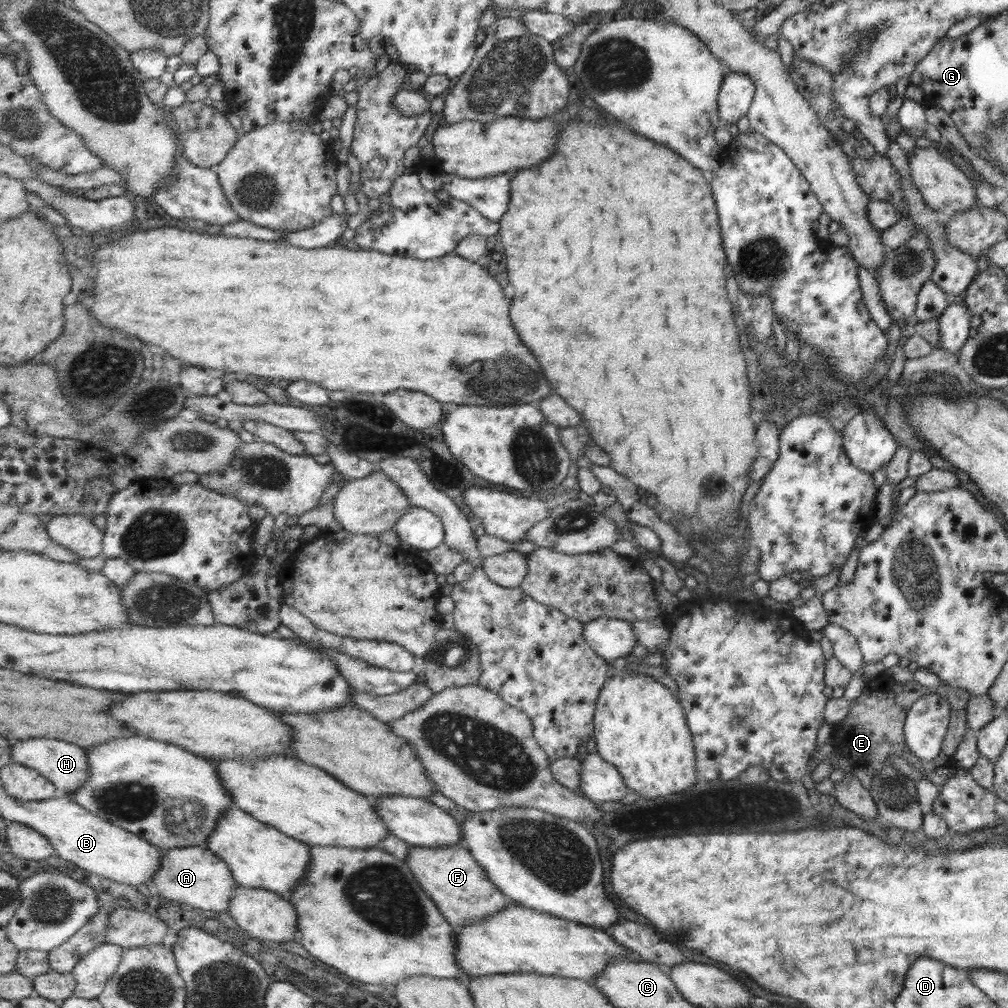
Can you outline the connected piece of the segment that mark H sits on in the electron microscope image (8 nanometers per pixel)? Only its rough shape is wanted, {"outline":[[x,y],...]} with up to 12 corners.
{"outline":[[49,737],[13,740],[14,763],[70,796],[90,777],[88,751]]}

